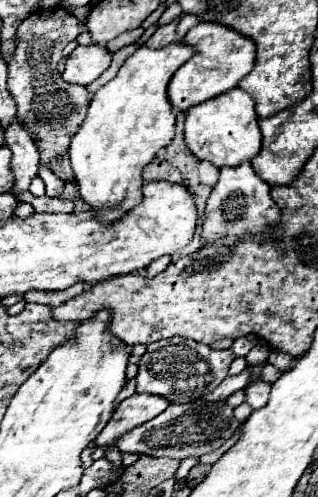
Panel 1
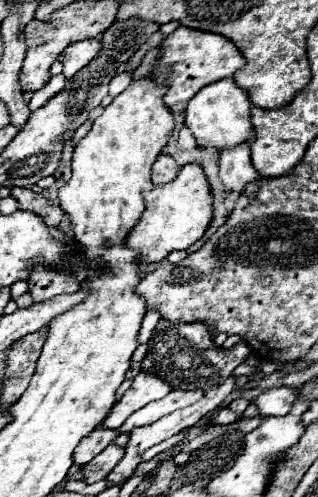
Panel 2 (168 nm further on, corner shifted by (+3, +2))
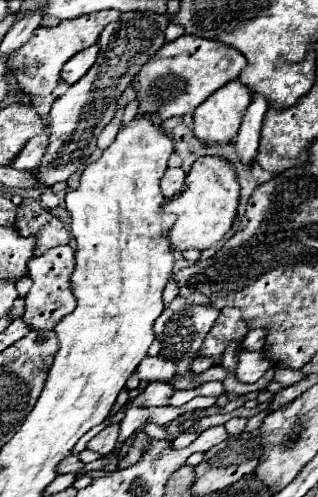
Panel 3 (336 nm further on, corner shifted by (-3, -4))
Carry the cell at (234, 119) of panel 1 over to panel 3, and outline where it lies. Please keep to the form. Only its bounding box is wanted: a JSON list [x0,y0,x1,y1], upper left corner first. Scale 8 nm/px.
[194,80,250,142]

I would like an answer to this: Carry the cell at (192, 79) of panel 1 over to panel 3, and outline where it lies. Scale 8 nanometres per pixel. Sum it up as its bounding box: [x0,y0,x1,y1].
[132,34,246,120]

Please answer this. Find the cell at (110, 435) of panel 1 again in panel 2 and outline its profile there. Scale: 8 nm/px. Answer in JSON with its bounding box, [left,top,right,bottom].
[102,372,172,428]

